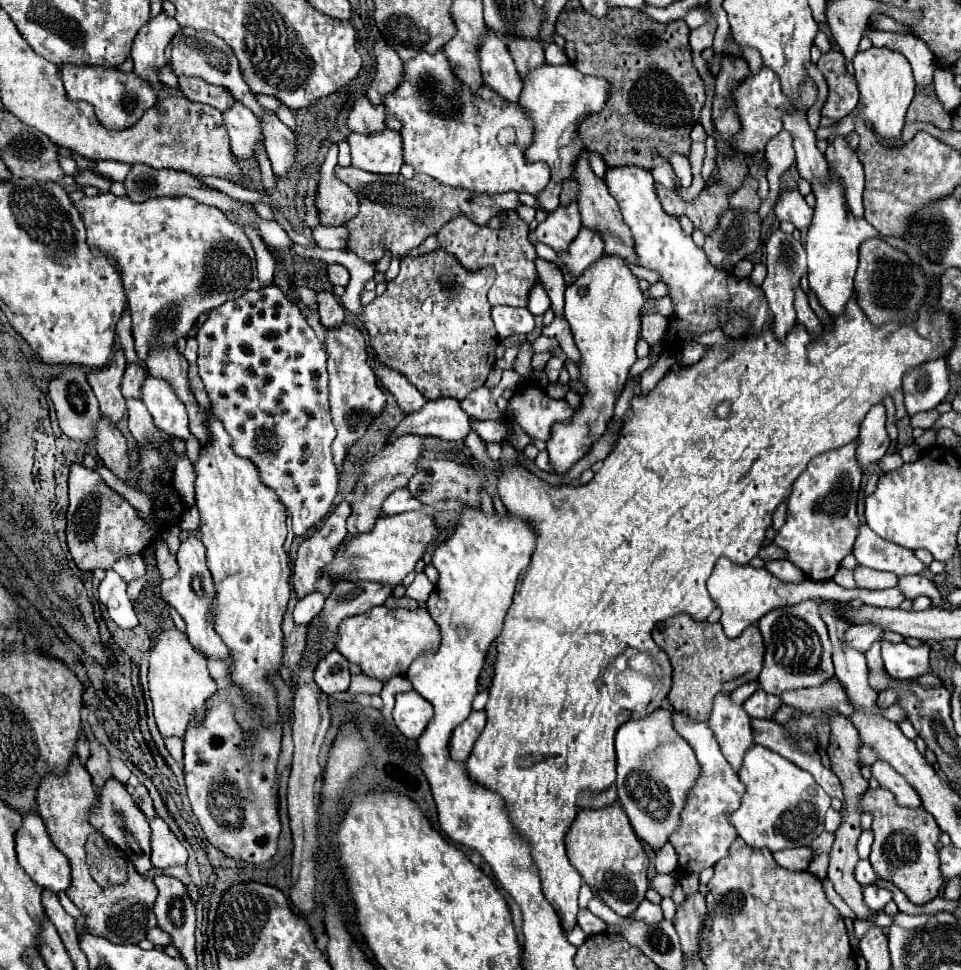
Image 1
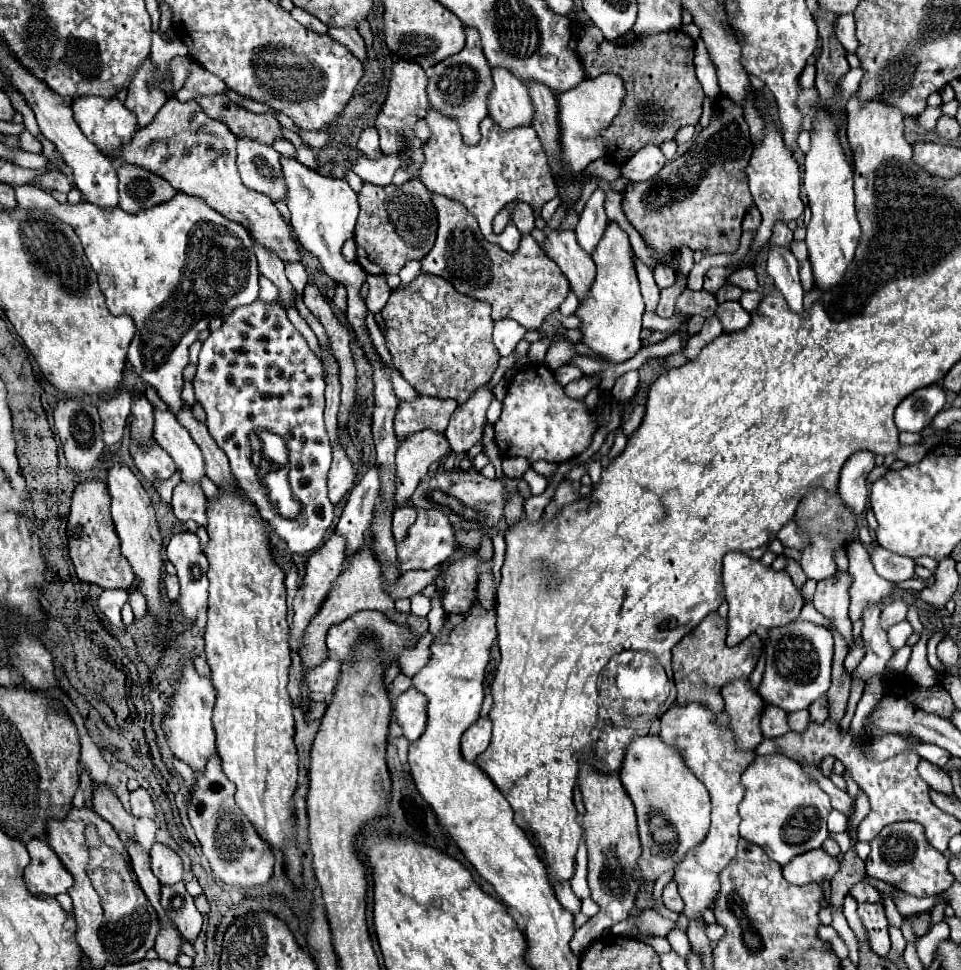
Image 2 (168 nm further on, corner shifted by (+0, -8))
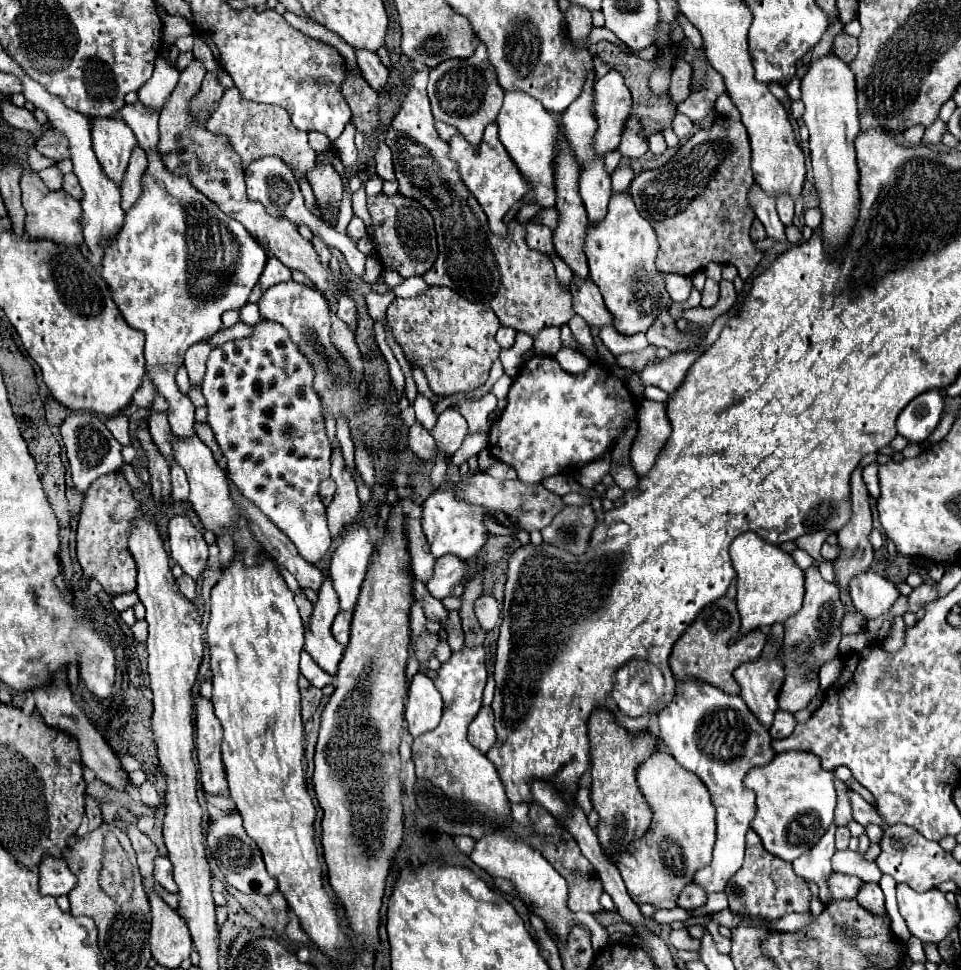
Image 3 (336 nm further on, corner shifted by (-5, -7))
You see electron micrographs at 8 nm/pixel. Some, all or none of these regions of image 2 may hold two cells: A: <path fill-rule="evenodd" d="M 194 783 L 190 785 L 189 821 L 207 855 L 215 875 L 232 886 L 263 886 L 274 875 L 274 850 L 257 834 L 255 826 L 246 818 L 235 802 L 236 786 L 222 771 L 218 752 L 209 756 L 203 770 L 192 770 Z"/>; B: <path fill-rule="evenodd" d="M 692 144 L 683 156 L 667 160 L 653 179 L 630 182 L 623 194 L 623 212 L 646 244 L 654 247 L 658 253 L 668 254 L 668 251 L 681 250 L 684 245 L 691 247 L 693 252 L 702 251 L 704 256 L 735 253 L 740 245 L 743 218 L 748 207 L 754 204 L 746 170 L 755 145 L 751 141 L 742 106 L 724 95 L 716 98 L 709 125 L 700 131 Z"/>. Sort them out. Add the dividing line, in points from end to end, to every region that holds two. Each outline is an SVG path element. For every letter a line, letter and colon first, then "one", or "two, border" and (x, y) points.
A: one
B: one

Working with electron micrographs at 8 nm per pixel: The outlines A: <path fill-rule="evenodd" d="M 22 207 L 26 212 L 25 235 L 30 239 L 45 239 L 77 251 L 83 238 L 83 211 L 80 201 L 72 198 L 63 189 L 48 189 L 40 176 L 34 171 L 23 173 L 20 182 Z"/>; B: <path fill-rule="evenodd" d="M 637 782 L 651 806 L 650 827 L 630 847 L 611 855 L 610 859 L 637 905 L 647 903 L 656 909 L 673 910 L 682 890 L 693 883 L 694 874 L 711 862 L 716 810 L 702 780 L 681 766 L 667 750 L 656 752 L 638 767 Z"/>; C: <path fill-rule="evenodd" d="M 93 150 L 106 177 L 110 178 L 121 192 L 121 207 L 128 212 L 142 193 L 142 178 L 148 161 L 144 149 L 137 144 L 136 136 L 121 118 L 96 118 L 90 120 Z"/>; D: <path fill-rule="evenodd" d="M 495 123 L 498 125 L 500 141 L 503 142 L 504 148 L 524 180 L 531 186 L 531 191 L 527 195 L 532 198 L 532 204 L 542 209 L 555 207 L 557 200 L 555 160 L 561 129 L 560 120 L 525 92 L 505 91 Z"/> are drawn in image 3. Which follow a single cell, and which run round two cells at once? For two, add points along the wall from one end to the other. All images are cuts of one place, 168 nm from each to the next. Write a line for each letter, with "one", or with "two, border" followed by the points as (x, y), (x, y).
A: one
B: one
C: two, border (136, 144), (130, 152), (119, 187)
D: one

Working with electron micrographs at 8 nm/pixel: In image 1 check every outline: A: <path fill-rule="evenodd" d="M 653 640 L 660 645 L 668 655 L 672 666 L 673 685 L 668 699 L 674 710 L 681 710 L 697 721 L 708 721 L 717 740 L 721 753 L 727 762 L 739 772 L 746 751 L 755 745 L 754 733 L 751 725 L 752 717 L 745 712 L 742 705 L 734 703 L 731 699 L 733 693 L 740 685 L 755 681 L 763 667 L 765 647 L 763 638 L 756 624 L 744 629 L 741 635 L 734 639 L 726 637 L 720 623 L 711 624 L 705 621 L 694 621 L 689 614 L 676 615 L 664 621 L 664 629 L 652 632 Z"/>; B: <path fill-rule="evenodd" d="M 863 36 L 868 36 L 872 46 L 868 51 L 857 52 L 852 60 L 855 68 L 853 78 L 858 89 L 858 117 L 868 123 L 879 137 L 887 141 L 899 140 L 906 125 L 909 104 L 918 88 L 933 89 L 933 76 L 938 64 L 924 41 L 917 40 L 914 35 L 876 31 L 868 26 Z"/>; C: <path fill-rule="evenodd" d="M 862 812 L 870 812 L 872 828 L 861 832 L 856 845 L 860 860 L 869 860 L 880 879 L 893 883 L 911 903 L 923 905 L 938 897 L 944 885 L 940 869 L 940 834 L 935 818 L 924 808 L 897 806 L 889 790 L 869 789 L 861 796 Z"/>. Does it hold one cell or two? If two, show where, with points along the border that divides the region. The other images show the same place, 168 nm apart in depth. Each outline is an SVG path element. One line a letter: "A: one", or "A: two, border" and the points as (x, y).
A: two, border (730, 694), (720, 691), (713, 698), (712, 710), (708, 720)
B: two, border (872, 46), (885, 46), (900, 52), (911, 67), (913, 80), (917, 88)
C: two, border (872, 828), (873, 840), (868, 859)

